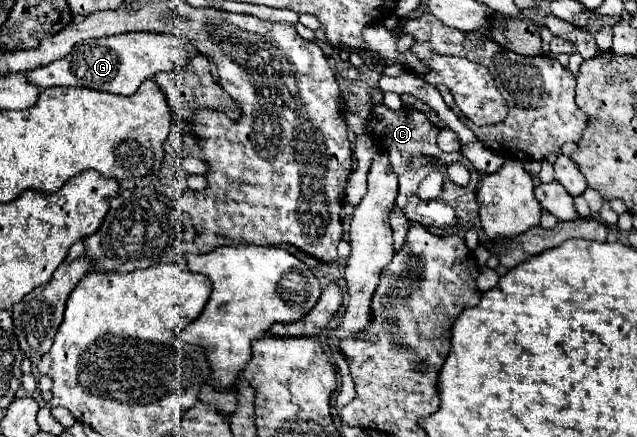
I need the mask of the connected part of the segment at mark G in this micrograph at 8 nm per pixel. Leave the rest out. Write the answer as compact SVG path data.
M130 32L118 36L104 36L96 40L88 40L72 50L64 60L56 60L48 66L36 68L26 74L36 86L52 88L92 88L112 94L130 96L138 90L138 86L152 78L158 72L172 72L172 68L186 68L190 62L184 44L168 34L152 34L152 32Z

